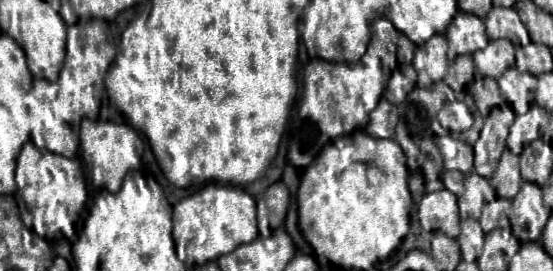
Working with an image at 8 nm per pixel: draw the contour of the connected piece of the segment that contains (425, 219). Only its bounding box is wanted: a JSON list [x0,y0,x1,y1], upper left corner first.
[418,189,460,237]

